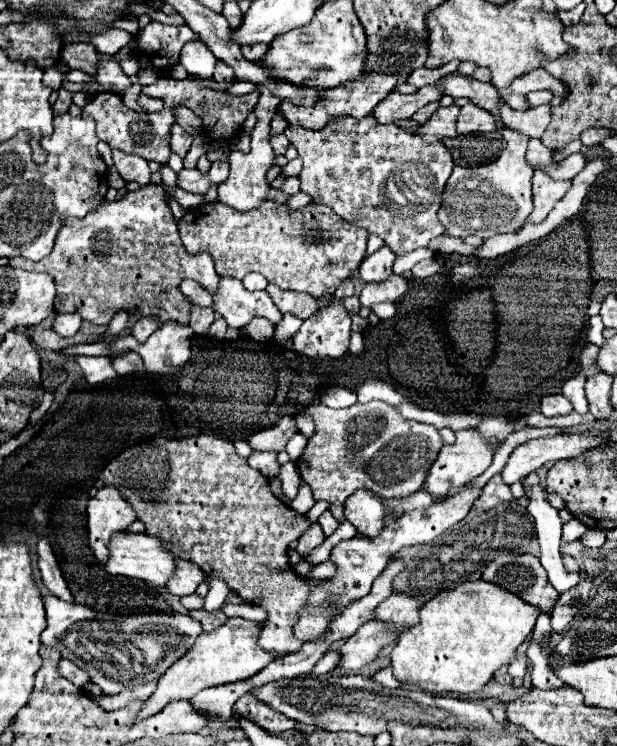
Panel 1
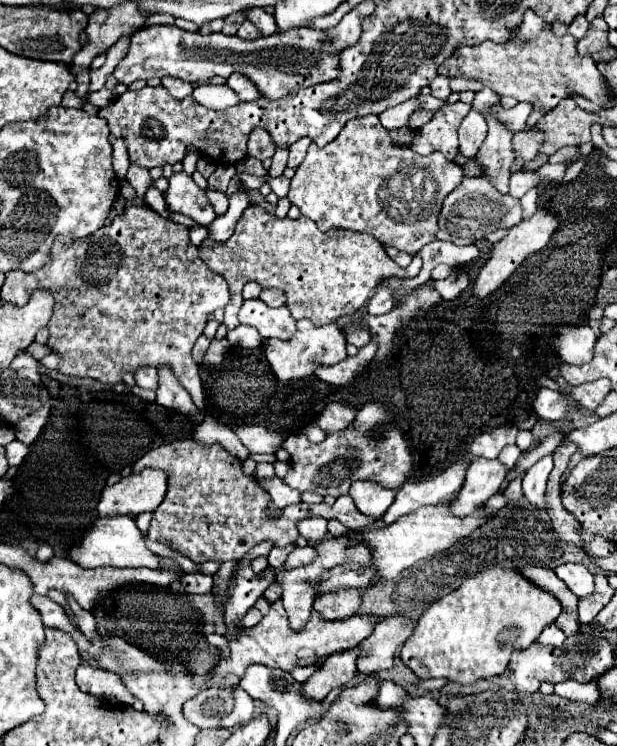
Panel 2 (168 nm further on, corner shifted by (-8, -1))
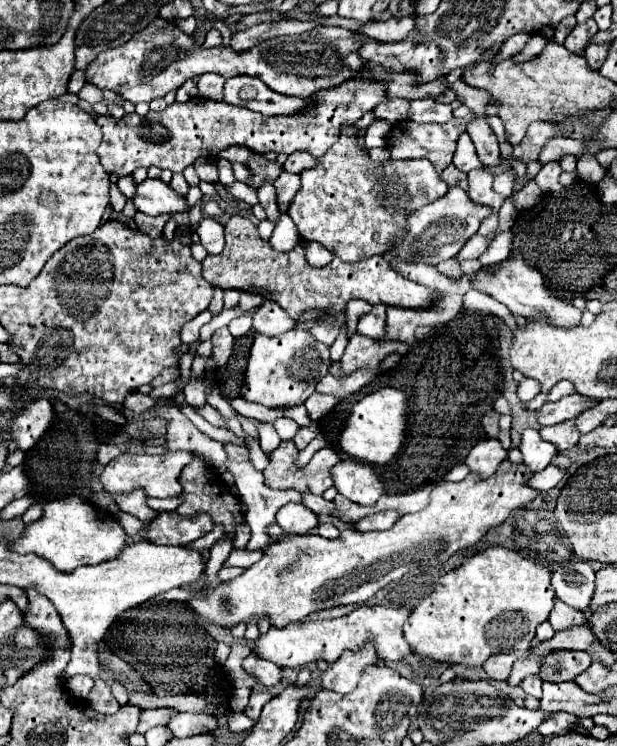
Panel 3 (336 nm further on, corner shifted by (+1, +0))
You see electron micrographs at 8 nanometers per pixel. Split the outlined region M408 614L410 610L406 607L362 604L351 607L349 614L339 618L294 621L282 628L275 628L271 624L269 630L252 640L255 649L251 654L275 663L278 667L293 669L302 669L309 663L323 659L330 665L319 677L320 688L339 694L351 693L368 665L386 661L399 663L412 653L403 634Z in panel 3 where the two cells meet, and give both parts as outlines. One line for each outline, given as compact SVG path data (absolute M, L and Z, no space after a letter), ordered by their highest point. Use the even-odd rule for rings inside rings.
M362 604L351 607L349 614L339 618L294 621L282 628L275 628L275 625L271 624L269 630L252 640L255 649L251 654L275 663L278 667L302 669L319 659L329 664L335 663L346 650L360 649L366 641L371 641L376 647L376 654L379 655L381 663L399 663L412 653L412 648L407 644L403 634L408 614L410 610L406 607Z
M366 641L360 649L343 652L342 656L322 673L318 685L322 690L339 694L351 693L357 687L364 668L380 663L375 645L371 641Z

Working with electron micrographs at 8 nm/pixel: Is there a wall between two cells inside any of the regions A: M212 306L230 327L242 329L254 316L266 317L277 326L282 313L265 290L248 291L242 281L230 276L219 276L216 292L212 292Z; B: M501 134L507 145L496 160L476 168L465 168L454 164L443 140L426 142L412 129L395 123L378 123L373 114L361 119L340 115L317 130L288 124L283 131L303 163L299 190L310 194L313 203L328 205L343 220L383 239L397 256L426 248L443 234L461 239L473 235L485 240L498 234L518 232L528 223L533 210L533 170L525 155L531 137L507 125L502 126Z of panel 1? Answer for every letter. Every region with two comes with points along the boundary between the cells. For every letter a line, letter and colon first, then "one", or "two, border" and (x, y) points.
A: one
B: two, border (455, 165), (443, 186), (441, 201), (436, 214), (445, 233)

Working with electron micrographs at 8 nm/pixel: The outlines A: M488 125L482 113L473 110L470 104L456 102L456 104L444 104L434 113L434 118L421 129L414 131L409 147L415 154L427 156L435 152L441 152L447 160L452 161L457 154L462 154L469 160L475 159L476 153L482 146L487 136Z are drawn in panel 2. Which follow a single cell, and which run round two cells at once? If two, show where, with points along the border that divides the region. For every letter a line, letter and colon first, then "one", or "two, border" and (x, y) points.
A: two, border (472, 108), (459, 124), (456, 133), (459, 151)

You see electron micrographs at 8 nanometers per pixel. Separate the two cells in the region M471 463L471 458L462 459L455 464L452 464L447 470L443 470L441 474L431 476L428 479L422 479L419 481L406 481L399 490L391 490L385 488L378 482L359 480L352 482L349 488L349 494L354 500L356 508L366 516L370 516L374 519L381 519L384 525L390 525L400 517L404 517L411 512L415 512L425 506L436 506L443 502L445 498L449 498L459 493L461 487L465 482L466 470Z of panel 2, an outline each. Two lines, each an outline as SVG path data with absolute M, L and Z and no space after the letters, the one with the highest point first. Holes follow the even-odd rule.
M471 458L462 459L452 464L447 470L443 470L441 474L431 476L431 478L406 481L397 490L390 508L382 515L383 524L390 525L415 510L425 506L436 506L445 498L457 495L464 485L469 463L471 463Z
M359 480L352 482L349 494L356 508L366 516L381 519L394 502L397 490L385 488L378 482Z

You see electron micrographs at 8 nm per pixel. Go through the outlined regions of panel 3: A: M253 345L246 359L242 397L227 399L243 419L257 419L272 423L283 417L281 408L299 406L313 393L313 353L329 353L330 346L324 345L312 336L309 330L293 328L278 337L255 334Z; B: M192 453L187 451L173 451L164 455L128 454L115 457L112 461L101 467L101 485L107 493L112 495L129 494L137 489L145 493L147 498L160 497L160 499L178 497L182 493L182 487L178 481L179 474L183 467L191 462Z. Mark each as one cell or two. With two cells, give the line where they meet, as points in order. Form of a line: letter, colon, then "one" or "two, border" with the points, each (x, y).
A: two, border (242, 397), (268, 407), (280, 408)
B: one

